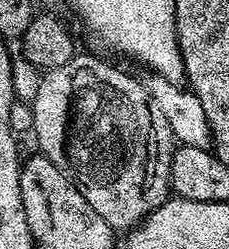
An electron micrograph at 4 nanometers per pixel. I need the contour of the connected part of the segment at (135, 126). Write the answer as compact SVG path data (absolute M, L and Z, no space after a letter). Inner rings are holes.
M83 53L72 57L70 63L62 63L62 67L47 70L41 76L44 78L37 83L36 98L32 101L32 133L36 136L35 148L48 157L50 163L54 163L54 167L58 167L58 171L62 171L72 180L74 187L78 187L78 191L82 191L82 199L86 199L86 203L90 203L90 207L94 207L94 211L98 211L98 215L102 215L102 219L106 219L106 223L113 231L120 231L120 229L131 231L141 221L147 219L155 209L162 207L162 203L170 196L174 152L174 138L170 131L170 123L166 123L166 115L162 115L162 111L158 111L158 107L154 107L148 90L139 80L135 81L130 74L123 73L118 66L111 65L110 62L103 61L100 57L91 57L90 54Z

